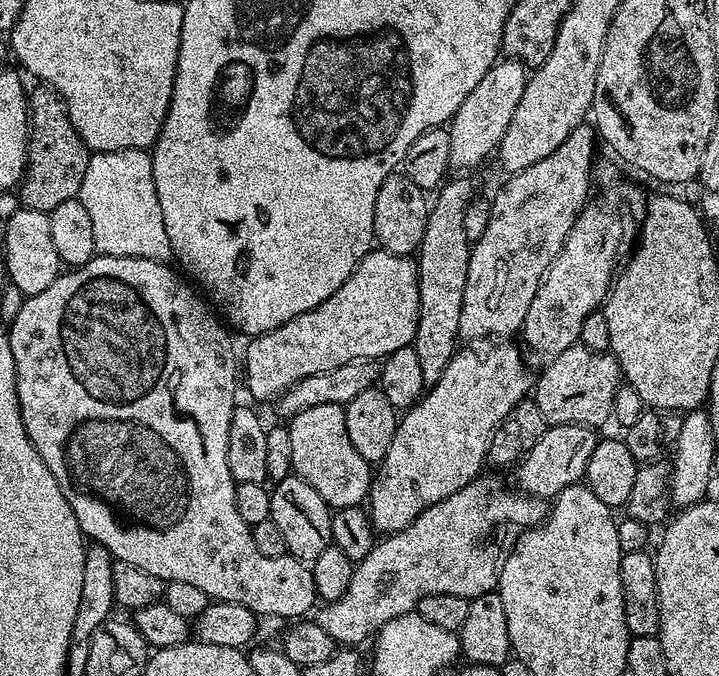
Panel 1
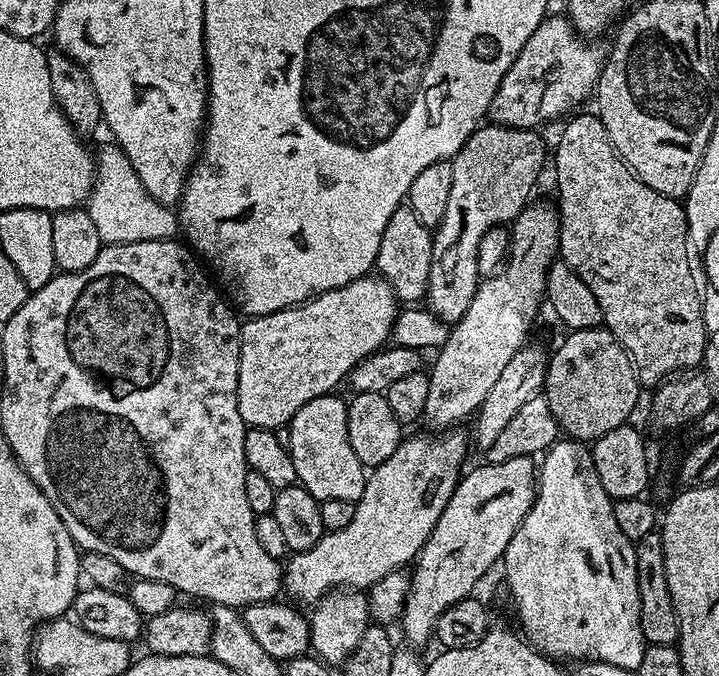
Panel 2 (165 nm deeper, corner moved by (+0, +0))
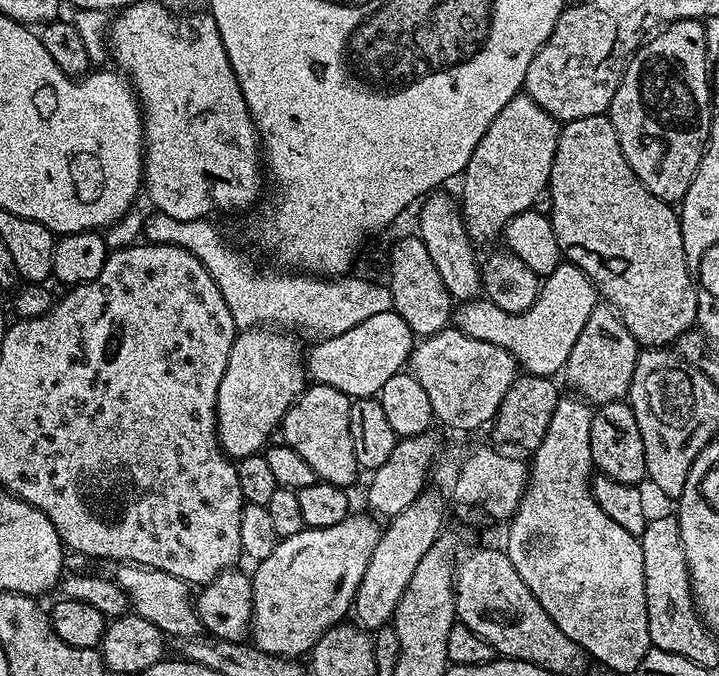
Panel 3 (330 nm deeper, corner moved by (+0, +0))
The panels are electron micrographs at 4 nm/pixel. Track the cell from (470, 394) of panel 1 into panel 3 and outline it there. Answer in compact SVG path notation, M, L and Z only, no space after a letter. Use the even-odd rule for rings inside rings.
M349 514L345 520L338 522L338 526L305 527L298 534L277 539L270 558L259 561L255 565L256 572L251 573L251 643L266 654L304 658L311 653L318 638L326 634L326 630L341 623L349 615L352 600L362 582L362 574L366 574L366 566L370 566L370 554L374 554L382 533L381 525L376 525L376 520L371 515L368 516Z

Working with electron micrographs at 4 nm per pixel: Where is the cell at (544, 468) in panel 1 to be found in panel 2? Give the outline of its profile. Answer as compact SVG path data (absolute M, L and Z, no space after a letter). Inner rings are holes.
M530 456L493 464L481 462L461 475L450 502L446 502L446 510L438 518L438 526L434 526L410 572L408 596L398 619L410 643L431 641L438 618L454 602L469 599L476 583L503 561L510 538L522 526L522 518L526 518L536 497L537 475L537 461Z

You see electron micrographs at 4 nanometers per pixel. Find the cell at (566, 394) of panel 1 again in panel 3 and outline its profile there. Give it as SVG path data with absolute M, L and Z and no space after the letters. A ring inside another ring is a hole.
M600 302L578 335L563 371L568 372L569 382L577 388L573 389L593 405L609 404L615 400L623 401L630 390L634 366L640 358L641 351L641 345L636 343L634 334L626 330L615 308Z

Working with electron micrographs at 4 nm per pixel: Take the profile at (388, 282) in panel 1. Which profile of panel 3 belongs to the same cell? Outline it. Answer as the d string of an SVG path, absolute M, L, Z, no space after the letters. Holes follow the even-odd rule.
M261 326L243 329L230 346L230 362L226 362L226 374L218 386L216 437L224 455L233 461L257 455L269 443L268 435L283 425L288 407L304 391L306 364L299 342L287 331Z

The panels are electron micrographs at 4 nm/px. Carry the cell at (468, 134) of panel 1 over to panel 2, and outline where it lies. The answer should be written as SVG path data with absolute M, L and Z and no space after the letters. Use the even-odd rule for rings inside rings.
M567 15L545 16L526 46L522 46L522 54L506 70L506 78L502 78L488 108L491 123L536 130L555 116L579 109L579 104L595 93L605 59L605 49L577 32Z

